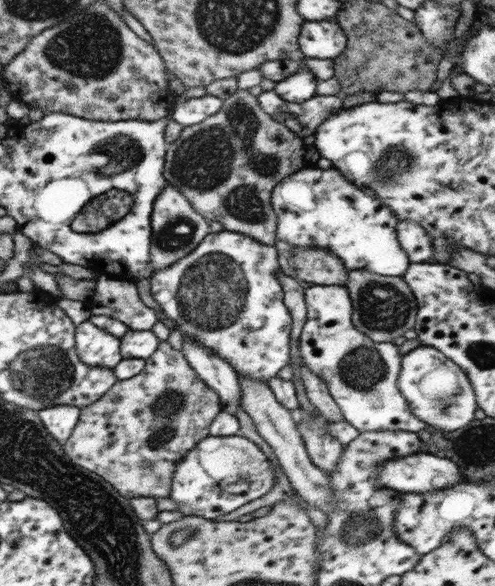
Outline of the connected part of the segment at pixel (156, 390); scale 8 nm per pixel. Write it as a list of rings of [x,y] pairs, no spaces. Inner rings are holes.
[[[161,341],[154,355],[145,361],[146,367],[141,374],[118,380],[102,398],[92,405],[82,407],[75,429],[63,443],[63,450],[72,463],[96,472],[129,500],[138,497],[151,497],[156,500],[170,497],[170,487],[177,465],[199,441],[209,436],[210,424],[223,409],[216,391],[198,377],[184,355],[167,341]],[[130,443],[138,443],[138,447],[130,449]]]

